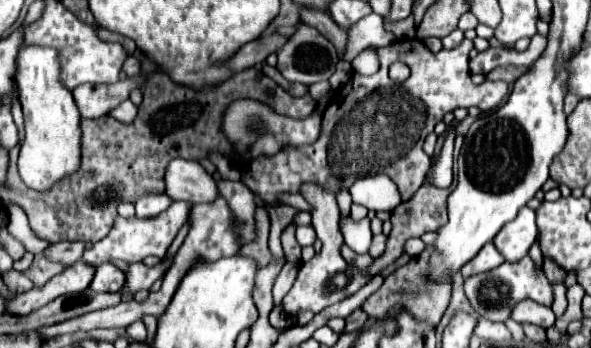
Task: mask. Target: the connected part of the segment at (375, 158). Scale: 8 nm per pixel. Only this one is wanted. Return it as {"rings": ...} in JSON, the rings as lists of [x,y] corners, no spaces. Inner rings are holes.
{"rings":[[[398,40],[398,44],[390,44],[386,48],[378,48],[380,56],[380,70],[374,76],[360,76],[354,74],[352,80],[338,90],[338,94],[332,96],[332,104],[322,116],[322,126],[320,126],[320,136],[314,144],[308,146],[286,146],[284,150],[272,154],[272,156],[260,156],[250,164],[250,170],[244,172],[242,182],[256,194],[262,196],[264,202],[270,202],[278,206],[276,196],[282,192],[298,192],[304,182],[318,182],[324,188],[336,192],[338,188],[350,188],[358,178],[384,172],[390,176],[390,180],[398,186],[398,192],[402,200],[412,198],[416,190],[424,184],[426,172],[430,170],[430,156],[424,154],[422,144],[424,138],[434,130],[436,122],[444,118],[446,112],[452,112],[456,108],[470,108],[478,106],[480,110],[488,112],[498,108],[506,94],[508,94],[508,84],[506,82],[482,82],[480,86],[474,86],[470,80],[470,68],[468,68],[468,52],[472,50],[472,40],[464,40],[458,48],[454,50],[440,50],[440,52],[430,52],[422,40]],[[392,62],[404,62],[412,70],[410,78],[402,84],[396,84],[388,76],[388,68]]]}

